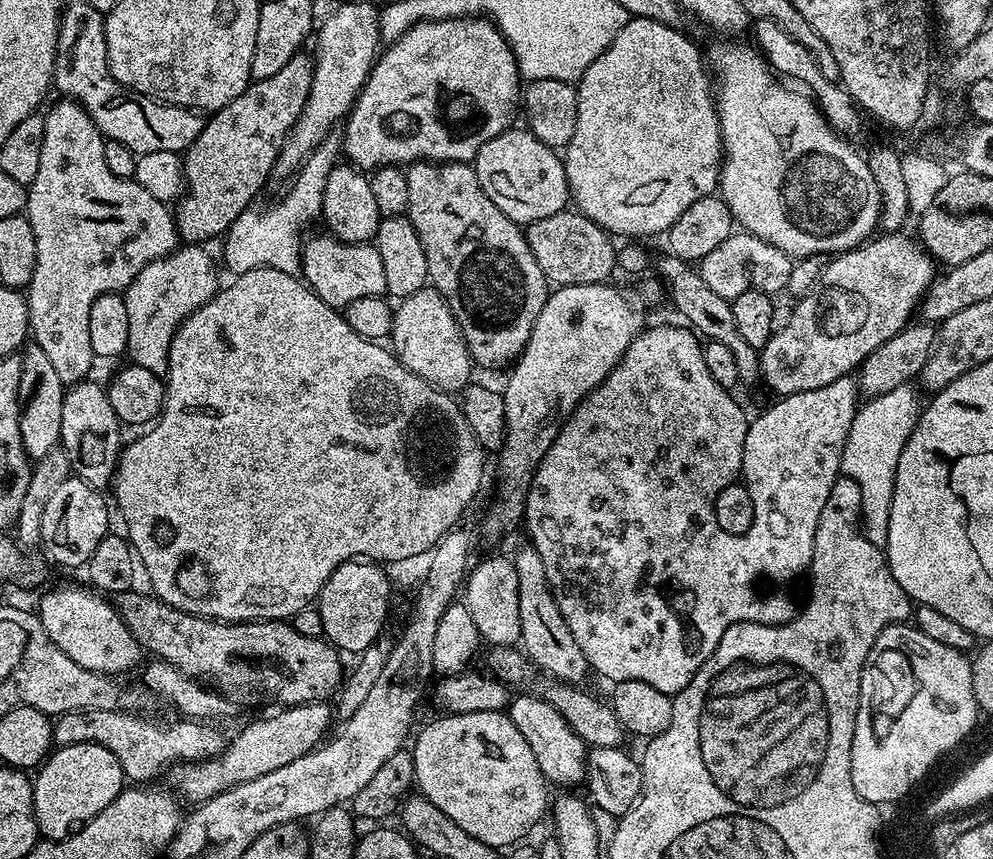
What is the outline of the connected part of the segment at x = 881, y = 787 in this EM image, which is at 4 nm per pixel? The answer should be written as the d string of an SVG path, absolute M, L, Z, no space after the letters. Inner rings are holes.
M911 623L891 624L886 626L886 630L882 630L882 634L878 634L860 675L860 705L856 715L854 742L850 754L850 778L854 782L854 790L863 800L877 806L892 804L895 800L903 801L905 799L904 788L910 788L908 784L912 784L912 780L916 780L916 776L920 776L920 772L925 772L924 768L928 768L928 760L933 760L936 752L944 752L944 748L948 748L948 744L952 744L952 740L960 740L960 736L964 736L964 732L968 732L968 724L972 724L974 710L971 678L972 662L965 653L954 650L950 646L942 646L942 642L934 642L934 638L926 638L926 634L922 634L920 629Z

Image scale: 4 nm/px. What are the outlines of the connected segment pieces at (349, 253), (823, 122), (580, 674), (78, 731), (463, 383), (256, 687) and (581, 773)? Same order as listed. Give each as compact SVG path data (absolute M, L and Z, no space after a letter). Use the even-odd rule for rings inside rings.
M331 234L323 235L309 235L302 244L303 279L322 302L343 310L357 298L385 295L386 270L382 267L382 254L378 254L375 243L347 244Z
M720 40L706 52L706 60L710 65L711 75L714 77L716 113L720 119L720 129L724 139L724 162L720 166L718 192L726 202L726 206L730 206L733 221L743 231L749 232L751 236L757 236L770 242L772 246L778 246L778 250L782 250L787 256L793 258L803 258L814 254L839 254L847 252L849 248L854 248L858 244L865 243L877 231L880 223L880 191L878 182L874 182L874 174L870 172L867 159L863 155L859 156L848 145L851 143L834 131L811 95L805 94L799 87L781 79L777 73L772 71L760 49L751 43L748 44L743 44L740 40Z
M531 546L520 548L516 556L511 557L512 565L518 574L518 618L520 619L520 644L522 651L537 669L549 672L549 677L562 684L583 685L584 679L590 676L590 669L582 650L578 650L578 642L574 642L574 634L570 634L570 626L562 618L562 610L558 610L558 602L552 593L550 582L546 578L546 566L542 566L542 558L538 558L538 550Z
M90 708L82 712L63 712L60 716L55 717L52 726L52 743L56 748L65 748L71 744L97 744L98 746L106 746L106 750L110 750L110 754L114 754L114 758L118 758L118 766L122 766L125 777L132 782L152 782L155 776L160 776L163 772L167 773L172 765L181 762L191 762L193 760L209 760L211 756L217 756L223 750L226 743L225 737L220 737L220 732L208 722L201 722L191 718L176 718L173 724L164 725L160 720L151 720L148 716L135 716L132 710L102 710L101 708Z
M425 286L419 292L403 297L395 305L390 348L397 360L402 361L410 371L418 374L418 378L422 378L439 392L463 393L473 379L474 361L454 314L442 294L431 286Z
M136 591L115 593L114 607L132 637L140 643L141 649L145 653L152 652L148 654L157 660L170 662L170 666L182 670L182 674L194 677L233 701L256 704L260 700L261 688L270 699L277 700L280 706L324 702L329 699L328 695L331 697L339 689L346 675L346 668L340 665L341 653L327 639L306 638L306 634L298 634L291 623L283 620L211 620L209 616L195 616L163 604L155 594Z
M516 694L511 697L506 715L512 719L514 726L518 726L518 730L522 730L526 742L530 742L530 750L534 750L534 758L538 758L538 766L542 770L544 779L552 786L576 784L579 780L581 783L586 776L586 745L582 738L578 734L574 734L574 730L570 730L570 726L566 722L566 718L562 718L562 714L558 714L558 710L554 710L554 706L550 706L545 700L540 699L539 695L520 695L524 694Z

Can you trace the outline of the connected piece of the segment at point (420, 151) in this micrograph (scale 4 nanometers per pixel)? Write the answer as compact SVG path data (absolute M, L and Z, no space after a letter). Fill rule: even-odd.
M459 16L449 20L423 20L377 55L368 80L346 116L348 125L342 128L342 152L361 170L407 166L418 160L467 164L475 161L478 150L482 150L490 138L513 127L512 115L515 112L517 115L521 100L522 77L518 62L491 19Z

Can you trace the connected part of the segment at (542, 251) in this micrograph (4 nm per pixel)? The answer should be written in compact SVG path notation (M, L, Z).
M579 210L550 214L550 218L527 225L526 235L538 266L553 285L603 284L613 279L612 271L617 271L618 248L612 245L613 237Z

